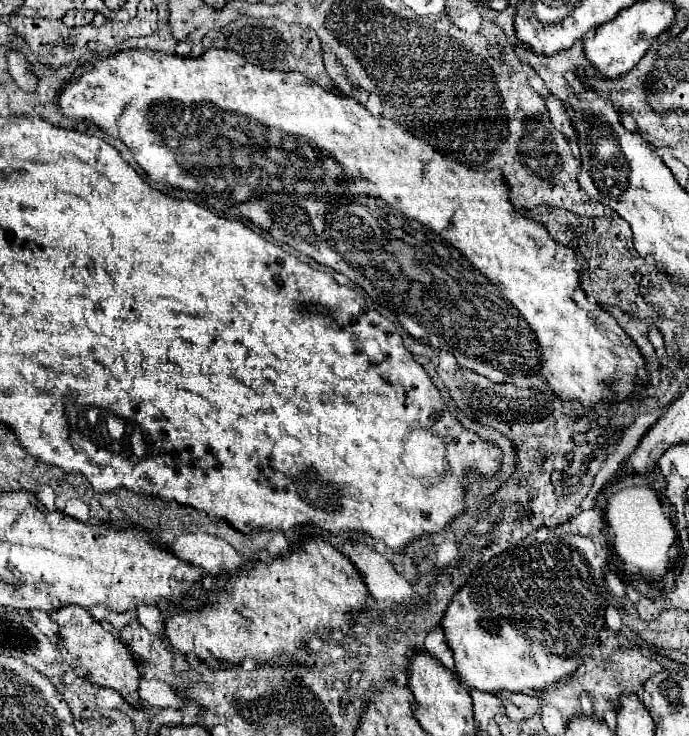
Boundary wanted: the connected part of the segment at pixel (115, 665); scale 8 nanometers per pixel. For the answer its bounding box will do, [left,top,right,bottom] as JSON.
[50,606,140,708]

